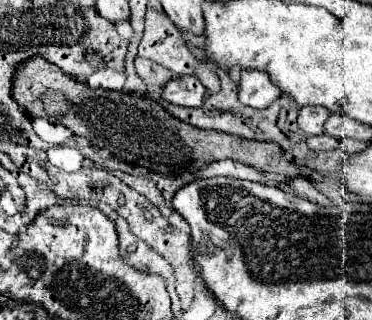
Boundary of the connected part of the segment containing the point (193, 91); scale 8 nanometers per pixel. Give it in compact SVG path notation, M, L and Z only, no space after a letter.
M174 77L164 85L162 97L168 103L182 107L200 107L204 103L204 87L198 79L192 77Z

